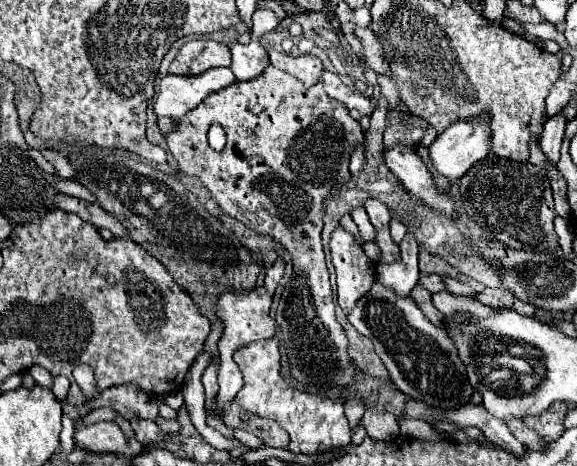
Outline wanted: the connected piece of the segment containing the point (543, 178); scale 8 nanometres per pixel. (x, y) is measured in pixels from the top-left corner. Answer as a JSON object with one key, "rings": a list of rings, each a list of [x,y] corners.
{"rings":[[[490,155],[464,173],[458,191],[462,193],[460,205],[468,217],[506,247],[530,247],[538,253],[558,251],[558,235],[554,231],[554,197],[546,169]]]}

